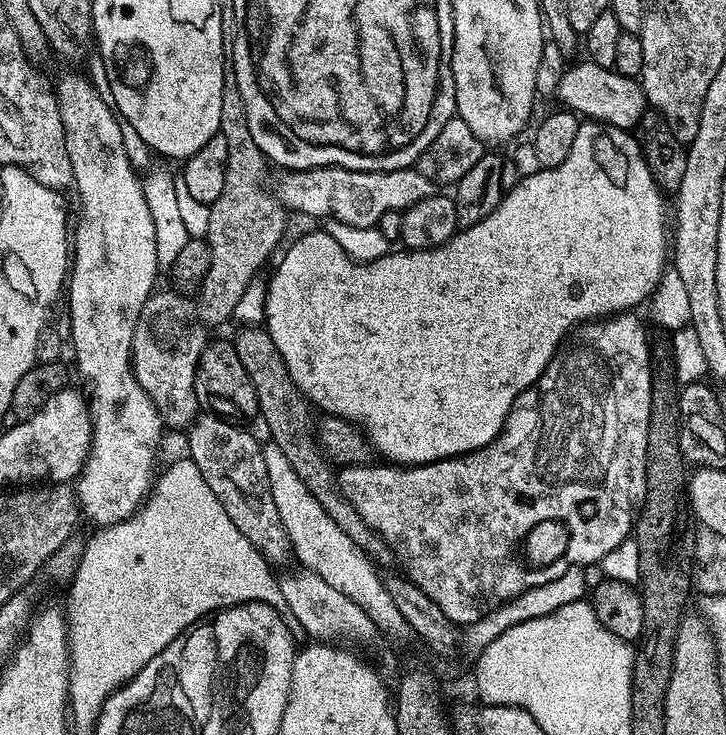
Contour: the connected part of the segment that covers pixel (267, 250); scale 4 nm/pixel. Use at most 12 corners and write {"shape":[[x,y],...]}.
{"shape":[[222,38],[226,184],[209,205],[198,307],[228,322],[281,242],[287,209],[250,133]]}

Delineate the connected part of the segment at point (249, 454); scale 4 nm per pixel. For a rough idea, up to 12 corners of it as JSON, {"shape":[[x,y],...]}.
{"shape":[[200,414],[187,455],[269,562],[290,545],[261,441]]}

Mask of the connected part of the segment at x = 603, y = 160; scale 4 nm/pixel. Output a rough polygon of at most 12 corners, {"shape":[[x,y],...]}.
{"shape":[[581,123],[442,246],[285,250],[266,330],[396,466],[484,448],[631,313],[670,208]]}

